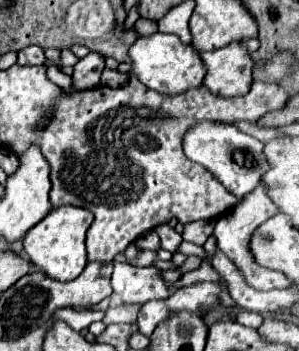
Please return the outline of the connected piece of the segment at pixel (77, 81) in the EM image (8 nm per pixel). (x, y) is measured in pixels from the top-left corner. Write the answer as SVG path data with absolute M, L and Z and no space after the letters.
M90 53L84 59L80 59L74 65L74 73L72 73L72 89L64 91L66 95L72 95L76 91L86 91L86 89L94 89L100 85L100 73L104 69L104 59L100 53Z

